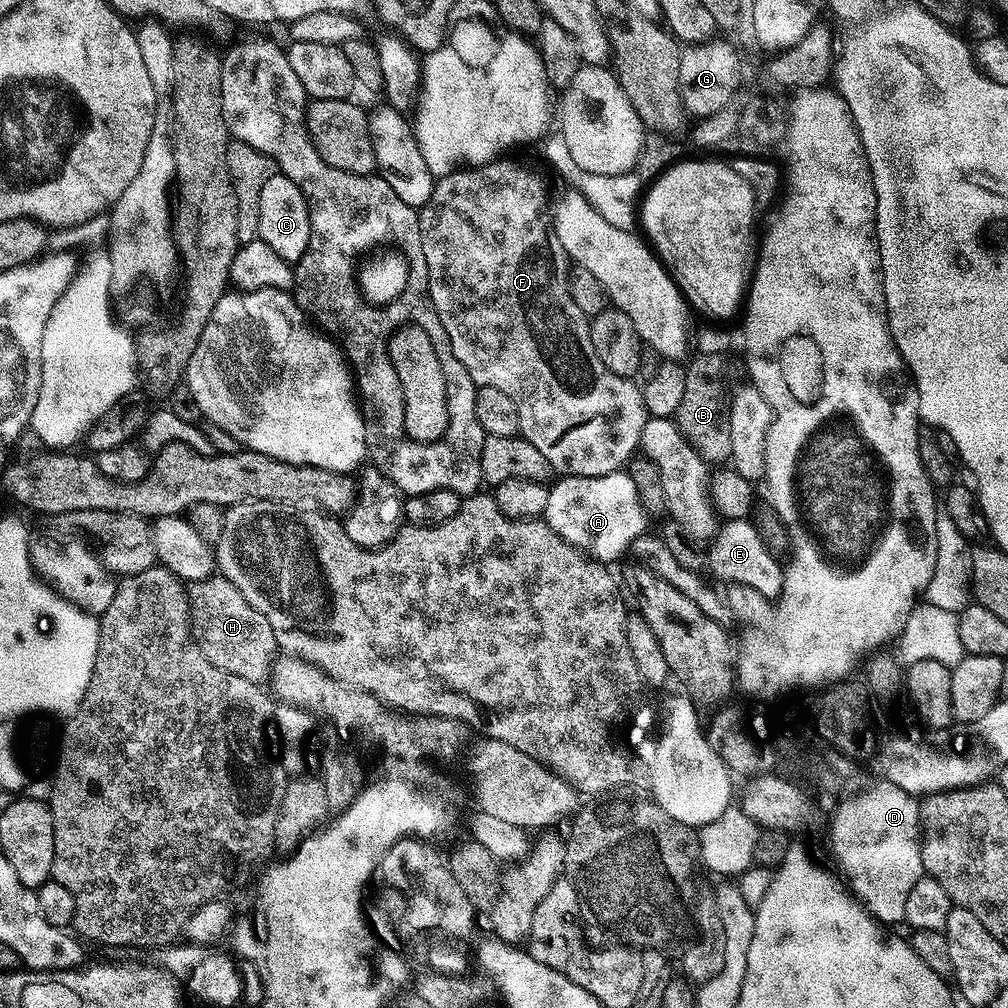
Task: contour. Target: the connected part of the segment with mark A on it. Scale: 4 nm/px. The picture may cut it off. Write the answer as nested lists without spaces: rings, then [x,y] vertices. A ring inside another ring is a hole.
[[[624,470],[601,476],[560,476],[549,487],[542,519],[566,542],[605,562],[627,553],[634,538],[646,532],[646,513],[638,502],[638,490]]]

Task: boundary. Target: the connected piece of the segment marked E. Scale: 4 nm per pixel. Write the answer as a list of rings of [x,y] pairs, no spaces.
[[[725,519],[717,527],[708,548],[708,564],[712,572],[720,580],[728,580],[729,585],[753,587],[763,596],[775,598],[780,595],[784,585],[784,570],[781,561],[766,546],[762,546],[762,538],[758,538],[758,530],[751,519]]]

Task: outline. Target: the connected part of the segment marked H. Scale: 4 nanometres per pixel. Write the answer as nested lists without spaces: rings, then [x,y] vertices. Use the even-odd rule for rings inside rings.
[[[219,574],[195,581],[186,593],[190,631],[202,654],[206,654],[206,658],[210,658],[214,666],[230,674],[238,674],[238,678],[267,681],[278,654],[278,645],[277,629],[272,627],[266,614],[254,610],[254,606],[250,606],[246,598],[242,598],[238,589]]]

